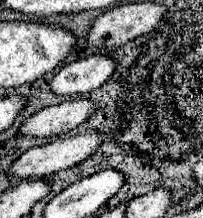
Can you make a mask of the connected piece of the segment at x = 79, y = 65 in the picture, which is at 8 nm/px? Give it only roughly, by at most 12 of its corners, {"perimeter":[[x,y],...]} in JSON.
{"perimeter":[[108,54],[84,56],[50,82],[58,96],[100,88],[116,70]]}

